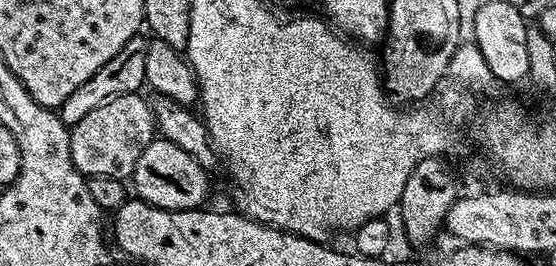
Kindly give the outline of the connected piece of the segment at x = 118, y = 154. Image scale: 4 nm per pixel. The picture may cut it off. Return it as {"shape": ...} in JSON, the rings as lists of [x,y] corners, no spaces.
{"shape":[[[142,94],[122,95],[93,109],[82,121],[70,128],[73,165],[85,177],[117,177],[127,181],[135,174],[137,157],[156,138],[155,115]]]}

